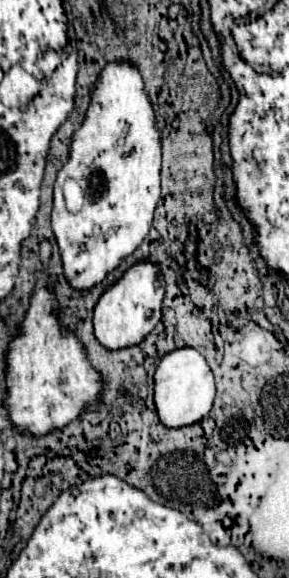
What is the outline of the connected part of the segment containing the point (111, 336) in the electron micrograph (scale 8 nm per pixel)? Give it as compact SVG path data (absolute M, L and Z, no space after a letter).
M140 260L130 266L120 280L116 280L98 300L94 308L94 334L102 346L108 350L118 350L126 346L140 344L146 334L162 318L162 300L166 294L166 284L160 274L160 264L152 260Z

